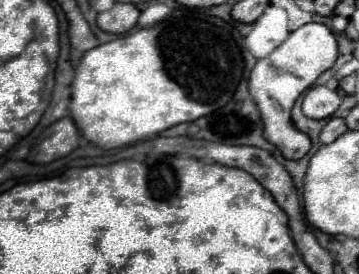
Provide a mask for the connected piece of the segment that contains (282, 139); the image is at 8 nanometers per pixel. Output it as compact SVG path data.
M307 23L289 37L265 59L259 59L249 75L249 93L263 119L263 137L273 143L285 159L303 159L311 149L311 139L291 121L291 109L297 97L309 89L315 79L327 71L337 59L335 35L323 23Z

